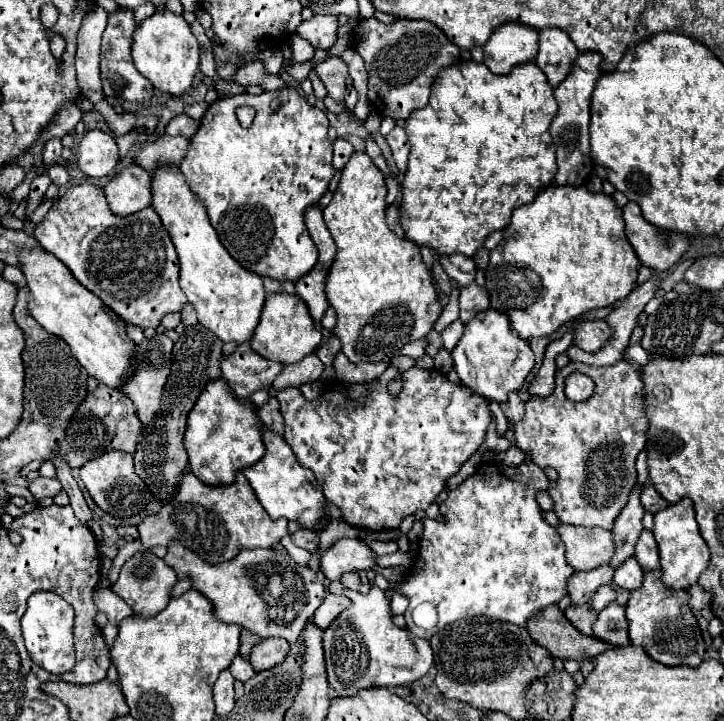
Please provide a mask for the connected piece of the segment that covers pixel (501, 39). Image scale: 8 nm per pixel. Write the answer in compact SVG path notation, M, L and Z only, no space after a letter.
M501 24L483 46L485 64L493 74L507 74L515 64L535 60L539 32L527 24Z

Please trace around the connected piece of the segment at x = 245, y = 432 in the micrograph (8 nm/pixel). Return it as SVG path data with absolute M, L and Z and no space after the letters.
M223 378L207 382L199 400L195 402L195 408L187 416L185 448L189 452L189 468L203 484L233 484L239 470L259 462L265 454L255 406L251 402L237 400Z

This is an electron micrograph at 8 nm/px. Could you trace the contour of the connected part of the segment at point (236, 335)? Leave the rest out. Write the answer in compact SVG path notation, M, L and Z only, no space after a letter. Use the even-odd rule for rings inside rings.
M157 164L151 170L151 178L151 208L159 214L163 226L167 228L175 244L181 266L179 284L187 300L195 308L199 324L217 334L223 342L249 342L255 326L259 324L259 316L265 302L263 278L253 272L247 272L237 260L229 256L229 252L219 242L215 228L209 222L203 202L185 184L187 180L183 180L179 166Z

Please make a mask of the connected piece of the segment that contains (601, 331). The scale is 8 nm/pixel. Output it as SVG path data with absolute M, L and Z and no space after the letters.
M587 320L575 328L573 346L585 352L597 352L611 336L611 330L605 320Z

